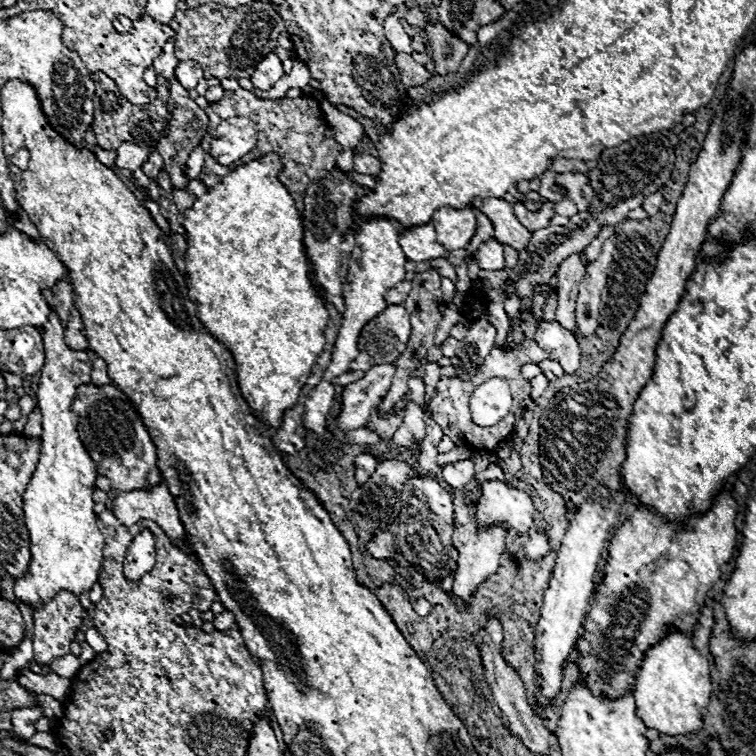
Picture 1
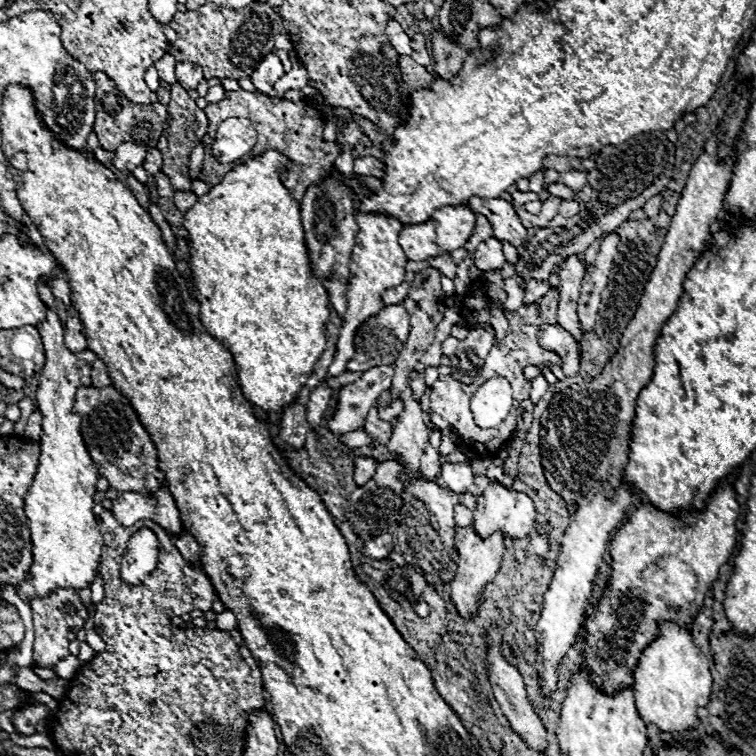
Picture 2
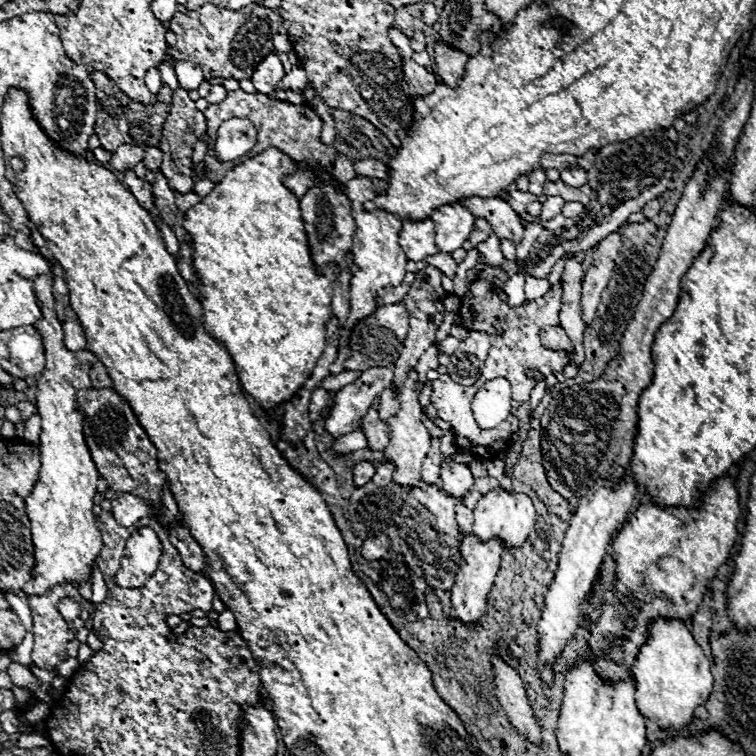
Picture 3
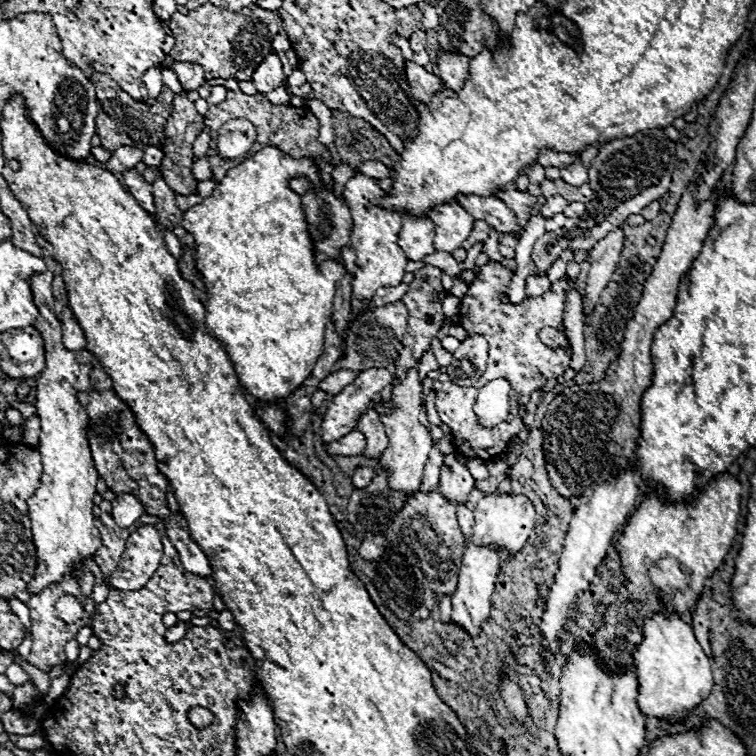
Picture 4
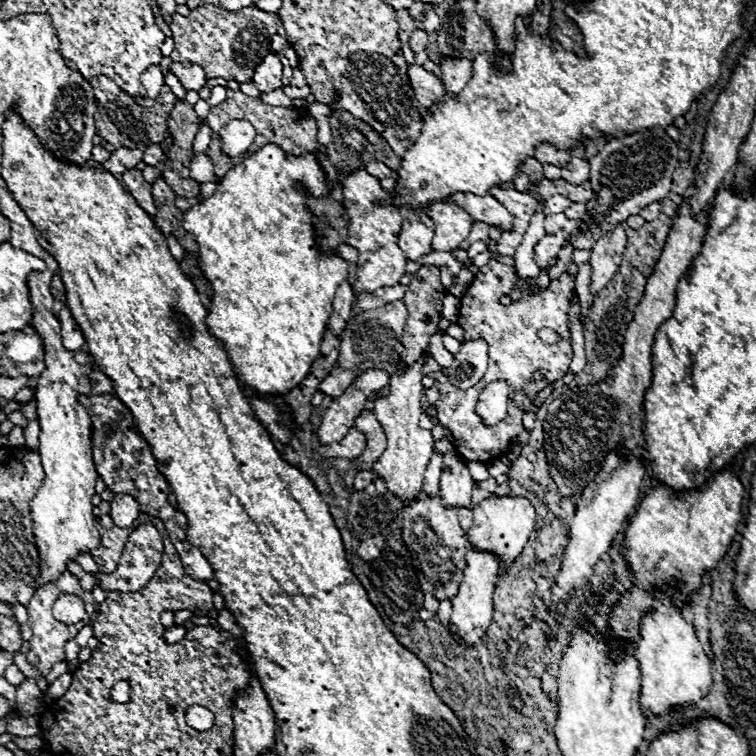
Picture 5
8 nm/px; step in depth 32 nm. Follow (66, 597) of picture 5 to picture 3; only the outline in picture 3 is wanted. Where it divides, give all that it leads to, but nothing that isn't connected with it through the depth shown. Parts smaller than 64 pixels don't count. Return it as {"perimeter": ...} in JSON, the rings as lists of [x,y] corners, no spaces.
{"perimeter":[[[64,598],[64,600],[60,602],[60,614],[62,614],[66,620],[72,620],[72,618],[80,616],[80,608],[78,608],[78,604],[72,602],[70,598]]]}

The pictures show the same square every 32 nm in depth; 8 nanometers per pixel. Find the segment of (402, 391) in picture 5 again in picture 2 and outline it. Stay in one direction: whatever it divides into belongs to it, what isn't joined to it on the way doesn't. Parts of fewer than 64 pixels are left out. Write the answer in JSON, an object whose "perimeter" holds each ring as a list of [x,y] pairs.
{"perimeter":[[[410,386],[402,392],[400,400],[404,402],[404,410],[400,412],[400,422],[394,426],[394,434],[388,442],[388,450],[398,456],[398,460],[410,470],[406,478],[420,478],[418,466],[420,456],[424,454],[424,446],[428,440],[428,430],[424,424],[424,412],[420,404],[412,398]]]}

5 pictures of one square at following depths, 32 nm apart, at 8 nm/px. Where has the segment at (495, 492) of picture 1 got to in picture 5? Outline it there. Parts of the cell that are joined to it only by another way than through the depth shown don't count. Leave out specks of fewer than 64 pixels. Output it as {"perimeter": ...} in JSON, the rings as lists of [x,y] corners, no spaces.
{"perimeter":[[[490,496],[472,510],[474,512],[474,524],[468,534],[468,542],[476,548],[484,548],[490,552],[496,552],[502,558],[502,564],[510,564],[526,546],[530,532],[534,530],[536,512],[530,500],[522,496]]]}

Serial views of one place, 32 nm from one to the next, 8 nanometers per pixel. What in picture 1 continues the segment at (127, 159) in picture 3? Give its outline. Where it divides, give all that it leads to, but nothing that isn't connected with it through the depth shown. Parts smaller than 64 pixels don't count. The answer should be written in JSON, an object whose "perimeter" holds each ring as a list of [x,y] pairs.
{"perimeter":[[[122,144],[118,146],[116,150],[116,166],[118,168],[128,168],[128,170],[136,170],[140,168],[146,160],[148,160],[148,154],[152,152],[152,148],[148,146],[136,146],[136,144]]]}

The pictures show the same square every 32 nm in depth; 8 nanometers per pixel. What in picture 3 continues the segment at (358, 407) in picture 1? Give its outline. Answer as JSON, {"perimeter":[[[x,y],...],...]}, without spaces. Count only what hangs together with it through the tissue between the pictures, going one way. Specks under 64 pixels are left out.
{"perimeter":[[[370,368],[362,372],[362,376],[356,382],[344,386],[334,396],[334,406],[324,422],[326,432],[338,438],[358,430],[362,424],[362,416],[366,416],[376,396],[384,388],[392,386],[392,376],[394,372],[390,368]]]}

